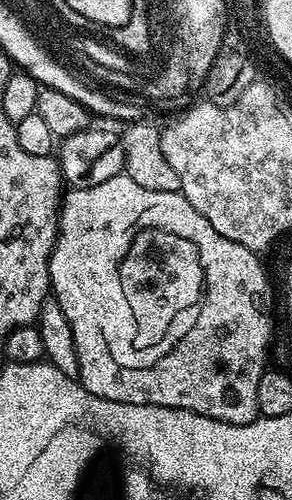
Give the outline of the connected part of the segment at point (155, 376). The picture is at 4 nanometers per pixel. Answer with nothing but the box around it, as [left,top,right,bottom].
[48,173,272,425]

